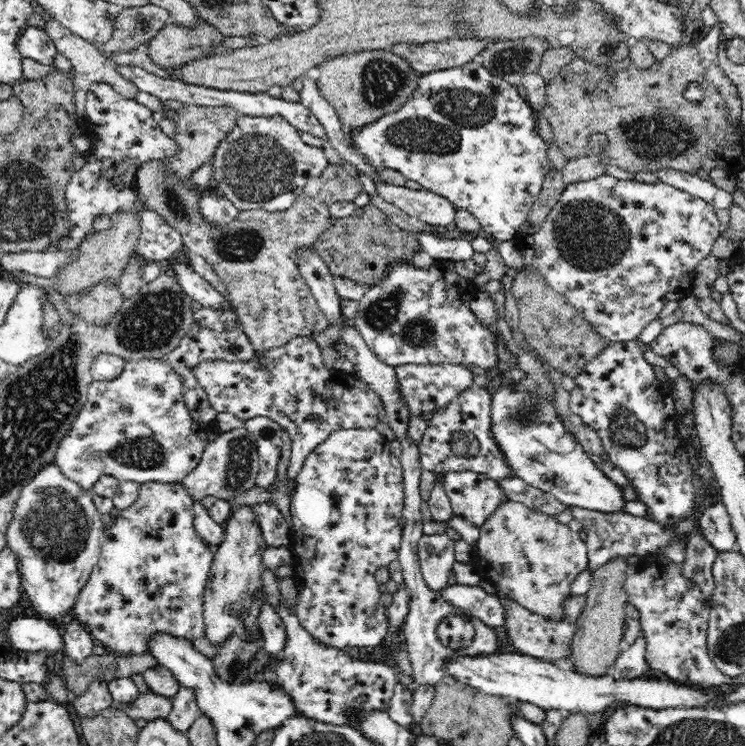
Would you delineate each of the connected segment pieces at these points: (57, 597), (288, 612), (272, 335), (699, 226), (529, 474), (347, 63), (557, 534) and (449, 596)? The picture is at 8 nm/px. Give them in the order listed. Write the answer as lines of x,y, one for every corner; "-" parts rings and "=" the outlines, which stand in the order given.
54,462
45,464
34,476
34,480
22,488
20,498
14,506
7,546
12,549
12,553
18,554
21,587
25,592
28,608
34,610
37,617
56,622
75,606
77,596
87,585
91,572
100,561
104,532
101,513
93,502
93,495
62,476
62,471
=
281,600
277,606
277,614
286,627
286,640
282,649
282,654
275,664
277,673
277,684
292,697
296,714
301,713
314,720
325,722
326,724
355,725
356,711
386,711
389,707
390,699
395,691
397,669
384,663
376,661
362,661
350,657
344,649
338,647
324,647
318,643
300,624
295,609
288,607
286,601
=
162,159
142,163
135,175
138,193
146,201
145,206
162,215
166,223
182,235
186,248
199,254
208,264
211,264
224,282
232,310
238,315
243,331
256,351
266,352
270,348
288,344
298,336
314,338
330,325
328,317
320,310
310,286
306,285
305,277
297,267
297,256
306,247
313,248
313,244
325,231
327,220
330,218
330,206
334,202
353,201
360,192
365,192
362,183
350,176
346,169
329,163
320,175
307,180
302,194
297,196
296,202
290,208
282,212
262,209
241,210
230,224
224,225
209,224
209,221
205,220
199,207
201,191
192,187
189,178
177,176
177,173
170,170
=
602,175
592,180
576,182
565,185
560,196
560,200
553,206
548,213
546,220
542,222
536,232
525,229
518,237
513,240
518,245
518,250
522,253
522,258
526,265
542,273
542,278
546,279
547,284
559,294
566,298
567,302
586,317
589,326
594,327
594,331
602,338
610,342
628,342
636,340
642,329
658,318
658,314
668,302
679,302
682,298
693,294
693,280
695,268
702,258
706,258
711,253
714,241
720,234
720,221
716,215
716,210
712,204
708,204
700,197
690,196
690,193
682,189
674,188
669,184
656,181
648,184
632,180
621,180
614,176
=
502,386
496,390
491,398
491,438
496,441
502,451
508,466
513,472
513,476
524,480
533,488
553,495
559,502
568,507
577,507
590,511
614,514
620,512
624,514
624,504
622,488
616,485
610,477
596,466
588,453
583,450
583,446
577,442
576,437
572,436
562,422
556,416
554,400
548,402
541,396
536,396
527,390
514,390
512,386
=
384,50
329,56
317,67
320,69
318,90
334,107
346,130
357,130
377,118
400,110
422,78
422,73
410,66
408,60
=
506,500
499,504
484,526
479,528
476,549
486,562
486,574
497,586
498,593
520,603
530,612
546,617
550,621
564,621
564,600
570,597
570,586
574,579
589,567
587,547
579,532
572,532
566,524
557,522
556,516
543,514
527,508
522,502
=
455,583
441,588
440,594
473,621
482,620
482,623
498,628
502,628
506,622
505,610
497,593
488,594
478,585

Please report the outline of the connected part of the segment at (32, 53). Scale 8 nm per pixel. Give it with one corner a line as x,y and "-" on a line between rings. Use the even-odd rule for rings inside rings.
28,27
19,34
17,50
22,58
32,58
48,66
54,65
54,56
58,54
56,44
48,37
48,34
34,27

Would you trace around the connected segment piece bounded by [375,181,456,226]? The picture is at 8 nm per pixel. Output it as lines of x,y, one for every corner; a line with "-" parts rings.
375,182
375,190
386,202
395,204
406,214
422,219
433,226
454,223
456,207
447,198
424,189
412,190
405,186

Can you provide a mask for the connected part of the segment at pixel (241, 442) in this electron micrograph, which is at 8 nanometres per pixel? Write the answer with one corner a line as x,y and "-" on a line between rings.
245,426
234,428
221,433
215,441
206,445
198,466
188,476
184,476
181,484
194,502
200,502
206,496
229,501
230,498
238,498
242,493
256,487
258,468
259,456
254,434

